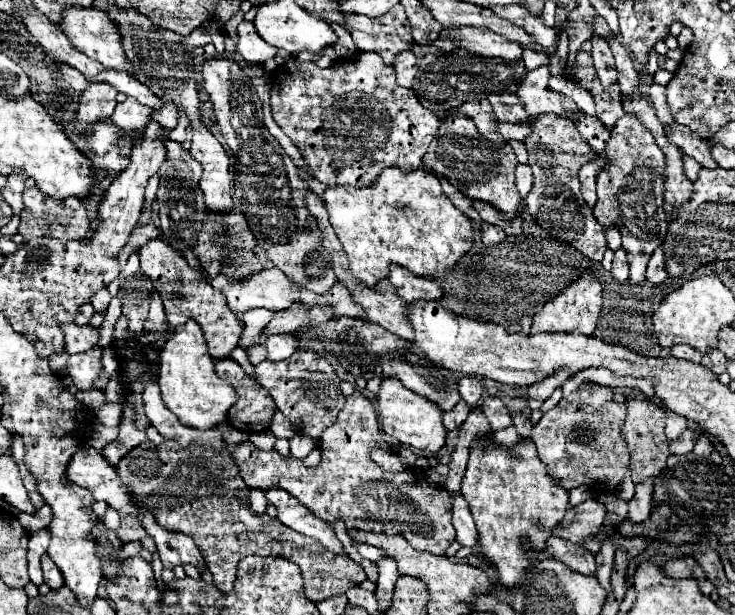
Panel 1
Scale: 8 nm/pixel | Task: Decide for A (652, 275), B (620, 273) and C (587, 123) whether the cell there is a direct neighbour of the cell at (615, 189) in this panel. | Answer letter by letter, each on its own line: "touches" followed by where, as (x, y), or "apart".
A: touches (649, 259)
B: touches (627, 261)
C: touches (606, 142)

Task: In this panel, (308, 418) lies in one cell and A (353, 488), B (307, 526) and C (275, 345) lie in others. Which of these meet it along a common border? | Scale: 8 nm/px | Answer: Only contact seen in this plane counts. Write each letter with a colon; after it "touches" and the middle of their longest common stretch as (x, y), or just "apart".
A: touches (335, 420)
B: apart
C: touches (283, 360)

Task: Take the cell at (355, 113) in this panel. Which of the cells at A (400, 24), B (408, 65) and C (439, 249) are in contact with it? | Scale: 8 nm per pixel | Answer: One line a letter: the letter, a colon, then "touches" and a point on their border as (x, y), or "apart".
A: touches (371, 50)
B: touches (396, 79)
C: touches (375, 177)

